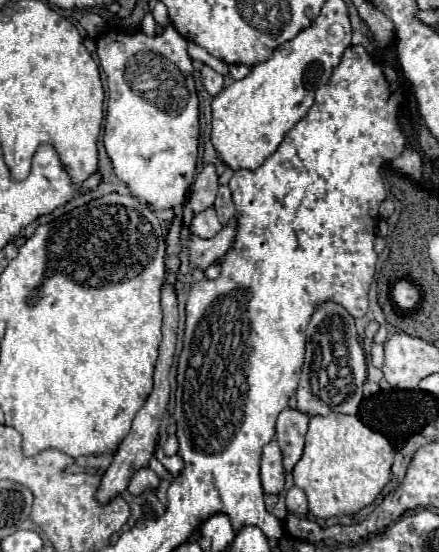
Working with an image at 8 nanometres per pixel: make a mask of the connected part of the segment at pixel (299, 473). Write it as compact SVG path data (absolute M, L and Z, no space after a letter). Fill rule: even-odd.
M332 412L328 416L310 418L304 454L298 460L298 464L294 466L292 476L294 476L294 484L306 492L310 514L314 514L318 518L354 514L354 512L362 510L364 506L372 504L376 500L376 496L382 492L382 488L390 482L390 466L394 462L394 456L395 449L380 432L370 430L356 416Z

